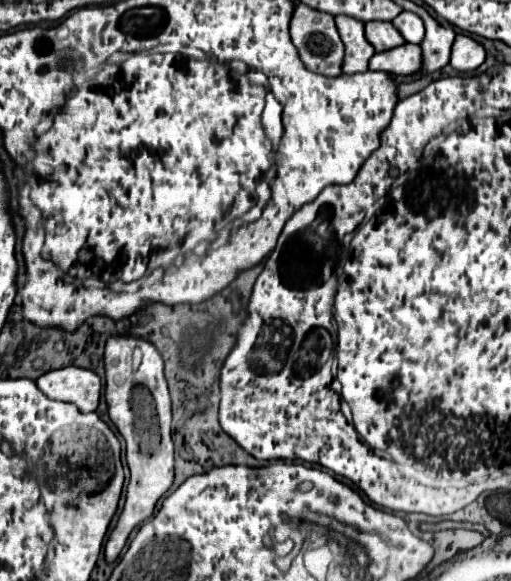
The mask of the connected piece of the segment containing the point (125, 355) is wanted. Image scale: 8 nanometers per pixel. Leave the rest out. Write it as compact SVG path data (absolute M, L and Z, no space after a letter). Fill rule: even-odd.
M127 336L109 338L105 346L105 380L105 402L109 406L109 418L125 438L127 466L131 470L123 512L105 544L105 558L107 562L113 562L123 550L131 530L153 514L157 500L173 484L173 440L171 400L163 376L163 360L153 344Z

